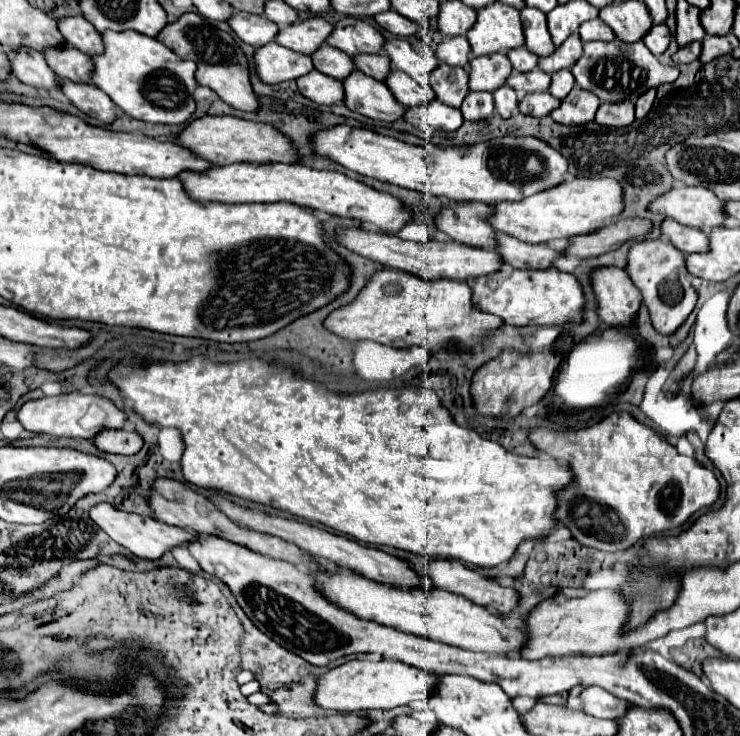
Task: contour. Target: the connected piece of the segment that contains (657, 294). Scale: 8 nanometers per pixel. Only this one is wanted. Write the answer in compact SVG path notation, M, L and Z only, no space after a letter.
M636 239L628 251L626 273L640 289L644 305L650 309L652 323L662 335L672 335L696 305L696 291L690 285L684 253L664 239Z

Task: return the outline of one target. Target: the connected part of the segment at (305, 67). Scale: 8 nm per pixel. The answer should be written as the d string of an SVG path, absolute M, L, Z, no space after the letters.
M276 41L258 47L254 53L254 71L266 85L298 79L312 69L314 65L310 57L306 57L304 53L294 53L292 49L286 49Z

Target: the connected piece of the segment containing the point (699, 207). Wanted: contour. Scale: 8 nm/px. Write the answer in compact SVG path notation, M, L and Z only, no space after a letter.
M672 187L670 191L658 195L648 207L650 213L666 215L682 225L690 227L716 227L724 225L722 201L702 187Z

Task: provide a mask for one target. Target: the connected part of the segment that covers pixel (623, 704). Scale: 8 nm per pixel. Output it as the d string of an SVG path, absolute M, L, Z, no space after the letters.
M600 687L582 689L580 701L582 701L584 713L594 715L594 717L602 717L602 719L622 717L626 713L626 707L628 707L628 701L618 699Z

